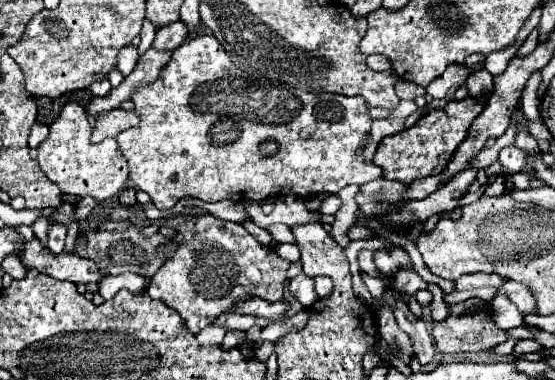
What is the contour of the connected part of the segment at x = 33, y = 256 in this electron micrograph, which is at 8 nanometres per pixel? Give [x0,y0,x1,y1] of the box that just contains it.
[22,239,106,285]

